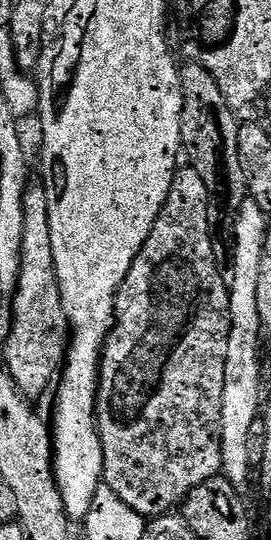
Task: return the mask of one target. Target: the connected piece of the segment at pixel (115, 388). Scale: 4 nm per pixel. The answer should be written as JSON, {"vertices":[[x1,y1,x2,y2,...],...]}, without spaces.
{"vertices":[[193,167,174,172,167,202,163,210,159,210,159,218,155,218,155,226,151,226,151,234,147,234,147,242,143,242,143,250,139,250,123,286,117,291,117,311,113,328,109,331,105,351,101,355,101,378,97,386,97,433,101,439,103,452,103,484,104,487,115,490,115,494,119,494,119,498,127,502,131,510,146,518,170,515,181,501,187,498,187,494,195,490,195,486,203,486,203,482,222,475,223,382,227,378,227,342,231,334,231,310,229,285,223,282,211,242,210,221,207,218,208,205,207,182,199,178]]}

